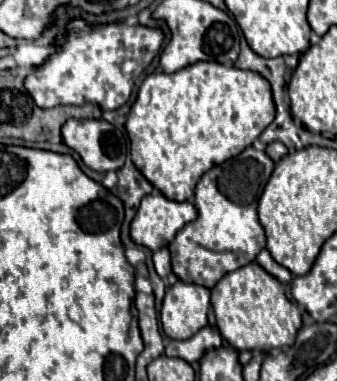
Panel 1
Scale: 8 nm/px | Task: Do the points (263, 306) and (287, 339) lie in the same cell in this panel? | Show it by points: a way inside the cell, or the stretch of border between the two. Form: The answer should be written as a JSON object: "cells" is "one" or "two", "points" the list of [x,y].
{"cells":"one","points":[[272,321]]}

